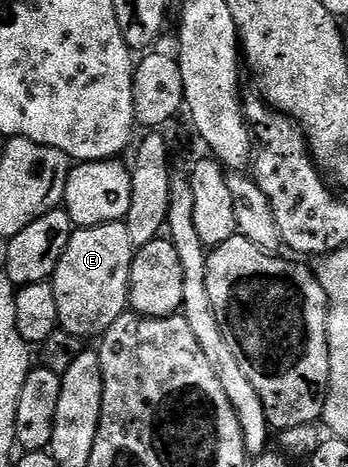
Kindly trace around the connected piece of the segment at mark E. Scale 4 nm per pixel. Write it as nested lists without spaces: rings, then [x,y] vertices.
[[[126,223],[97,225],[72,231],[69,246],[57,262],[55,275],[49,283],[57,298],[60,329],[74,336],[98,338],[123,312],[128,311],[131,263],[137,249],[129,242]]]

